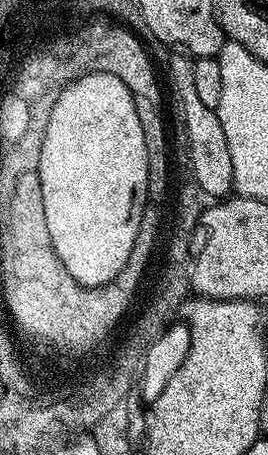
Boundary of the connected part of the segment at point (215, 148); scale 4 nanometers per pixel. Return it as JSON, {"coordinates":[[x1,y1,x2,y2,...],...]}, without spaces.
{"coordinates":[[176,52,168,62,168,78,172,81,172,90,180,101,180,114,184,117,184,134,188,137,188,162,192,165,191,177,200,188,201,195,212,200,223,200,233,193,234,164,230,160,230,144,226,144,226,131,222,128,222,120,218,120,215,110,206,108,198,97,198,91,194,85,194,61,187,53]]}

